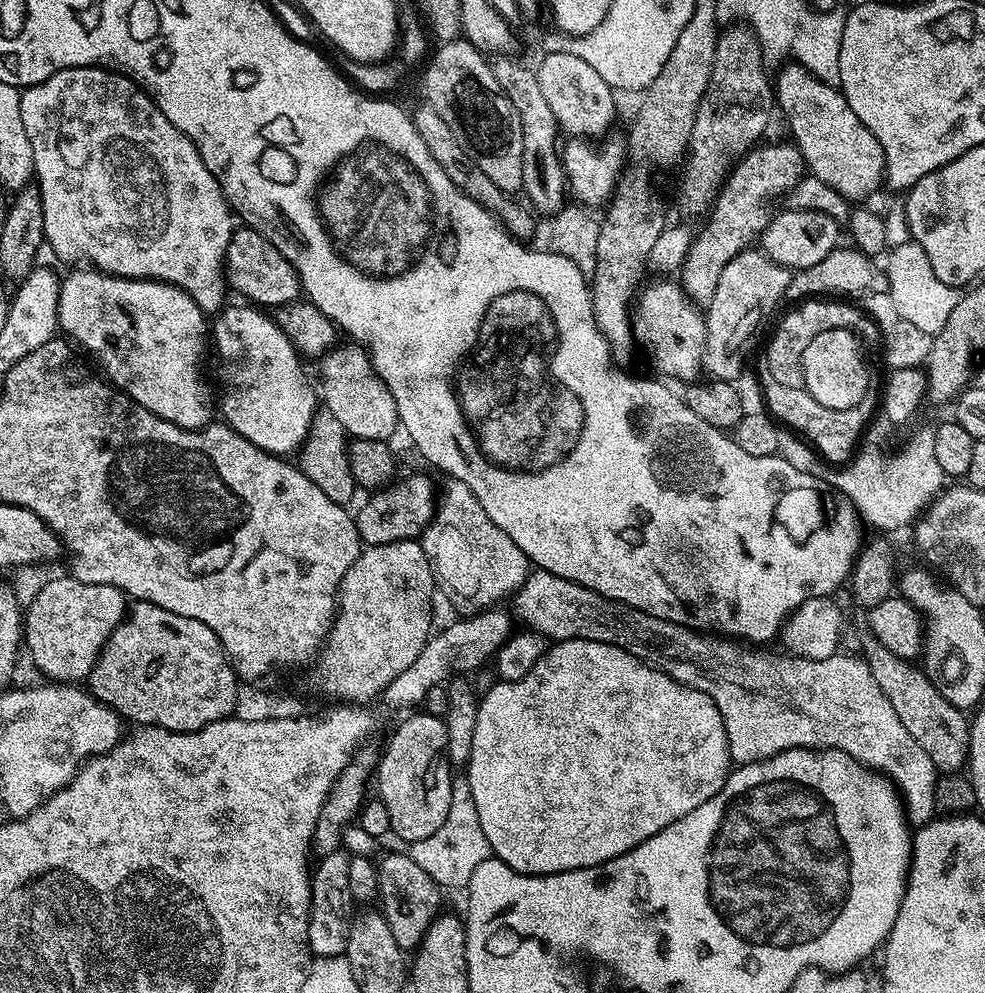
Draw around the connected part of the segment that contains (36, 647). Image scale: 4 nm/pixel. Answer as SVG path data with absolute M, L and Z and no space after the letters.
M71 574L48 580L23 613L22 633L26 652L32 655L41 677L52 682L80 682L92 672L112 632L124 621L124 591L105 584L84 584Z

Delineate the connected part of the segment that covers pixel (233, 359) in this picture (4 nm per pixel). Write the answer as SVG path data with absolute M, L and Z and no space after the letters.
M239 302L223 311L211 321L210 336L216 339L216 356L220 359L220 384L224 389L218 392L218 412L223 423L233 428L256 448L272 453L273 456L288 458L299 453L318 411L318 388L304 369L305 361L290 338L267 311L247 303Z

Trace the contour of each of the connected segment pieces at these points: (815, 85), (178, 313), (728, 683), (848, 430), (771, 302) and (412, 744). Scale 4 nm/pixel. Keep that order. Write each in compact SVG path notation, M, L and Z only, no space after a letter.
M795 62L785 64L788 65L777 74L776 78L774 76L775 103L778 105L779 111L781 108L785 118L788 119L788 128L792 131L793 136L791 139L804 155L807 171L811 175L817 176L822 182L826 182L826 186L834 186L834 190L838 190L838 194L842 194L845 200L849 202L867 201L864 199L879 184L885 183L884 151L878 138L874 138L874 134L870 134L870 130L860 121L858 114L854 114L854 110L850 110L844 93L840 91L839 87L813 76L801 64Z
M92 266L77 268L80 268L77 272L63 277L60 286L59 331L77 345L80 343L100 363L99 371L119 391L146 410L158 414L158 418L174 422L179 428L193 430L213 423L214 392L208 389L200 373L204 336L206 340L206 313L196 305L194 298L163 280L132 280L129 276L114 276Z
M539 570L529 571L528 577L514 594L515 600L515 619L519 623L521 620L524 623L521 625L527 626L531 631L547 636L549 641L597 640L603 644L618 646L627 650L631 656L637 656L645 664L659 668L671 680L682 682L694 690L702 690L702 694L706 694L712 699L714 706L718 706L718 714L722 714L728 752L733 763L752 764L794 748L814 748L817 751L838 749L863 766L889 776L901 794L905 816L913 827L926 825L935 819L935 786L940 773L926 750L918 745L911 737L910 730L903 726L885 691L879 689L874 681L863 657L844 656L845 654L839 652L822 660L806 660L788 654L766 654L764 650L751 648L728 638L713 638L697 629L651 616L637 608L631 608L628 604L599 596L586 586L575 584L566 578L558 578L558 574Z
M767 366L760 368L760 388L764 391L763 407L785 429L793 428L800 436L805 436L807 442L825 461L836 466L848 464L858 449L861 447L860 435L864 432L864 427L872 420L872 415L878 412L878 396L875 391L869 390L850 410L830 410L830 406L822 406L818 398L809 394L803 386L785 386L783 382L778 382L774 374L770 374Z
M745 250L740 252L731 262L726 266L726 270L722 270L722 274L718 278L718 287L714 289L714 298L712 301L706 305L706 319L704 322L704 362L703 367L708 368L713 377L718 380L726 380L729 382L739 381L739 376L744 372L744 363L748 360L748 343L752 340L752 335L756 332L756 327L771 314L776 308L776 303L781 303L784 300L784 295L786 294L786 286L790 286L790 278L792 277L792 272L789 269L783 267L783 265L778 262L774 262L772 259L766 255L762 250Z
M423 710L413 711L396 729L388 740L388 745L379 755L374 769L374 784L380 787L378 798L386 802L386 810L390 810L390 826L395 835L400 835L409 845L420 839L430 838L446 820L450 811L453 769L447 758L447 728L443 719L431 716Z

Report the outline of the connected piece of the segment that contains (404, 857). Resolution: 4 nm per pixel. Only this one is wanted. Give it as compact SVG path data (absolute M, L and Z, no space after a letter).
M403 851L392 852L389 856L378 860L376 877L378 904L381 904L379 907L382 909L384 921L390 926L390 934L394 934L394 942L398 942L398 946L402 949L414 950L419 946L421 938L433 920L441 915L441 886Z

